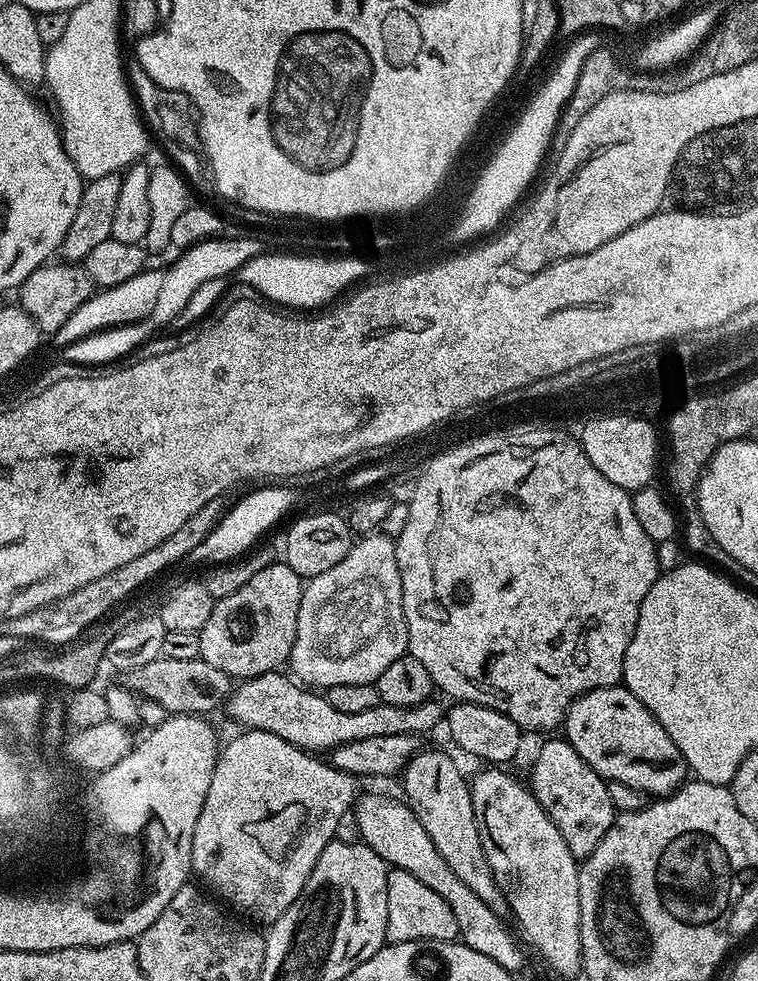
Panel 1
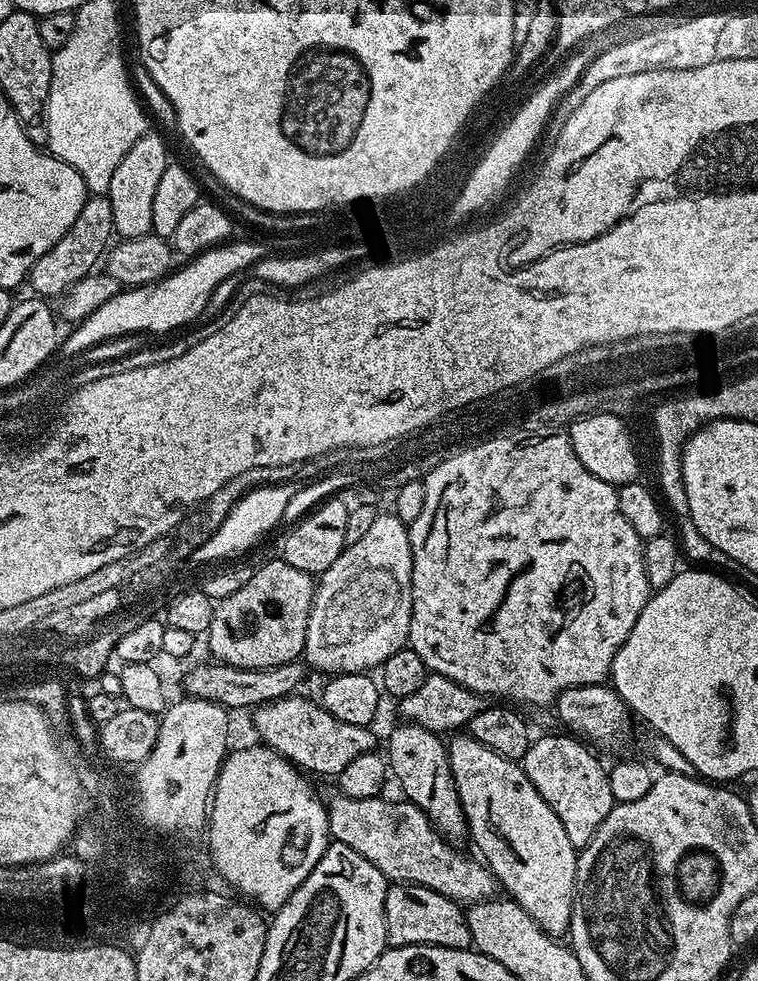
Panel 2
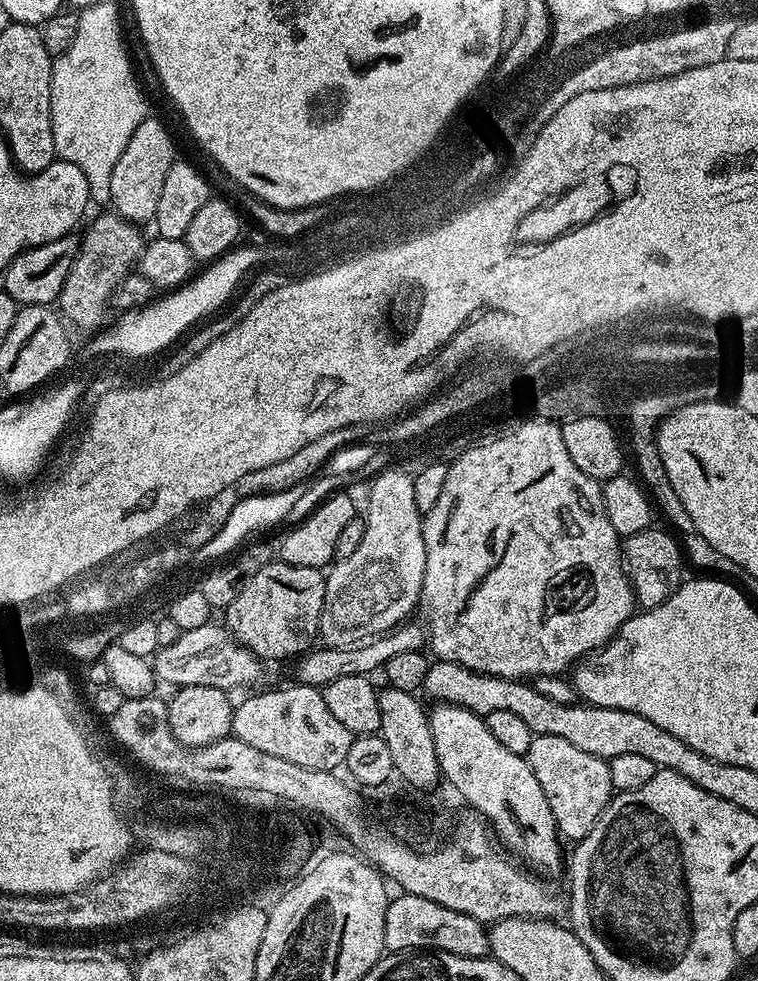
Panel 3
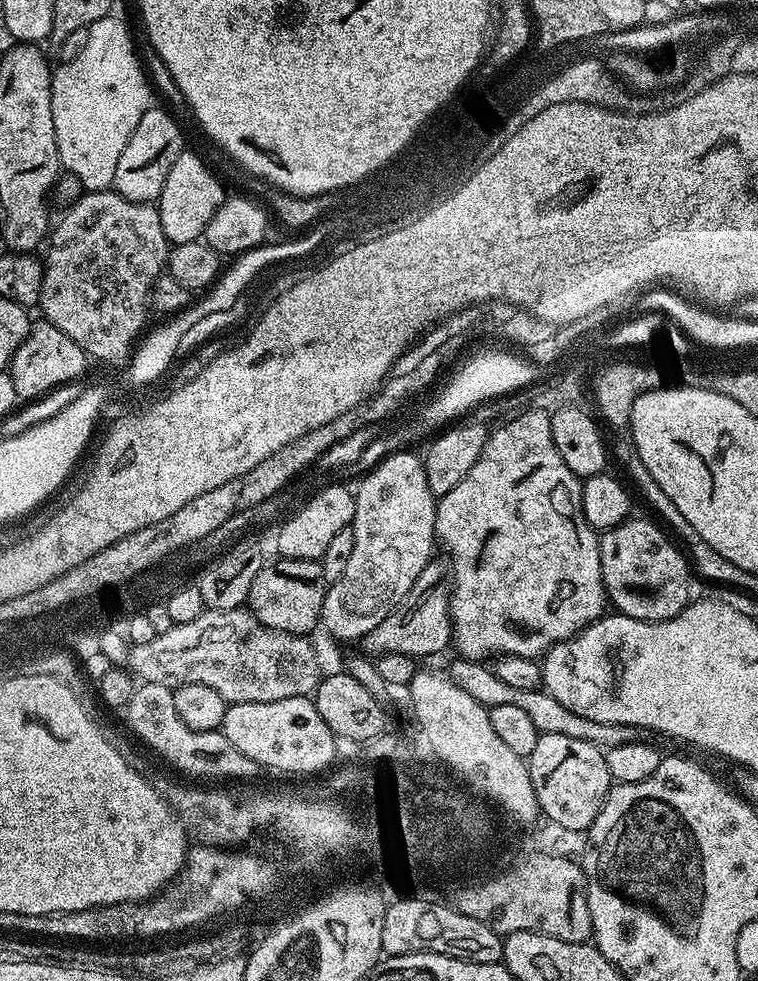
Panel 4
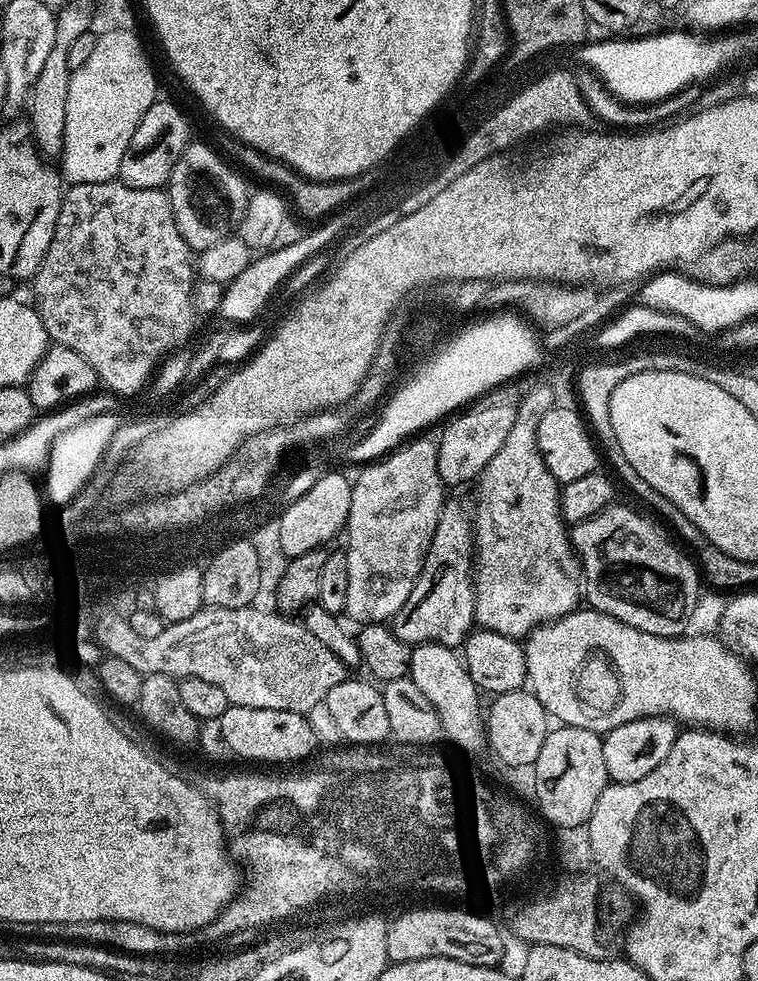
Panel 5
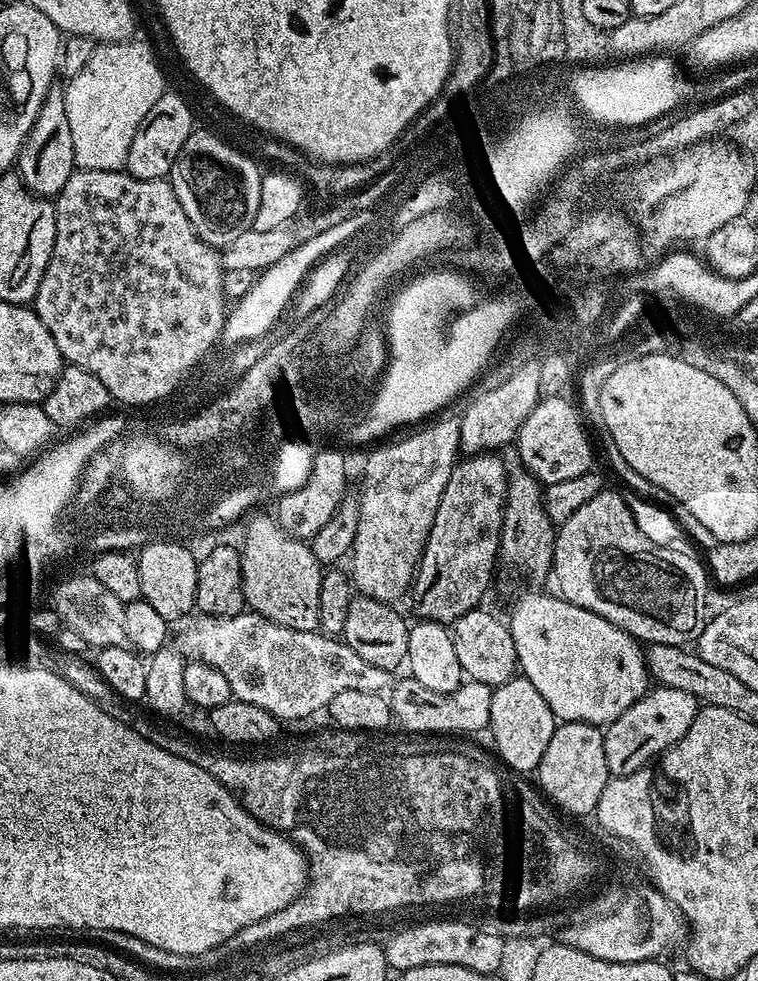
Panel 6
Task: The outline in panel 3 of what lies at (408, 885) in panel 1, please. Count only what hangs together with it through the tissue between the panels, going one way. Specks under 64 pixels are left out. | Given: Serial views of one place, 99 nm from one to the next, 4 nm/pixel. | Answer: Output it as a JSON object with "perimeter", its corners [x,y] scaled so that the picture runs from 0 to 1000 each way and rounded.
{"perimeter":[[[522,911],[513,916],[512,927],[509,928],[507,965],[513,971],[569,968],[571,970],[587,970],[588,972],[604,972],[609,977],[637,979],[645,973],[644,946],[632,942],[620,932],[604,932],[599,928],[588,928],[588,924],[578,924],[578,919],[567,919],[567,915]]]}

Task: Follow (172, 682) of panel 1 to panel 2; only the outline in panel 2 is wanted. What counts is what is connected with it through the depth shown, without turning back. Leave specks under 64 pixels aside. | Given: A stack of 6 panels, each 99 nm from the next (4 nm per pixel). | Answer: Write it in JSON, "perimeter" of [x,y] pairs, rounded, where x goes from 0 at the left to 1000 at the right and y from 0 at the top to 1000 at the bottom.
{"perimeter":[[[394,672],[377,675],[375,678],[356,679],[354,682],[319,682],[289,675],[259,677],[243,689],[244,706],[263,714],[290,718],[298,723],[327,722],[336,724],[359,714],[371,714],[375,709],[387,708],[401,693],[404,681]]]}

